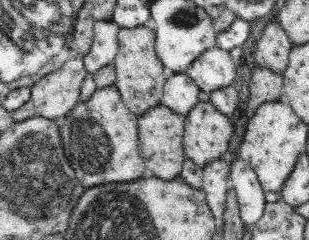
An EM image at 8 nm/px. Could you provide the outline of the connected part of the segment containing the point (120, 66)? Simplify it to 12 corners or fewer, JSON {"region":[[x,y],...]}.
{"region":[[121,28],[115,85],[136,117],[161,105],[156,36]]}

